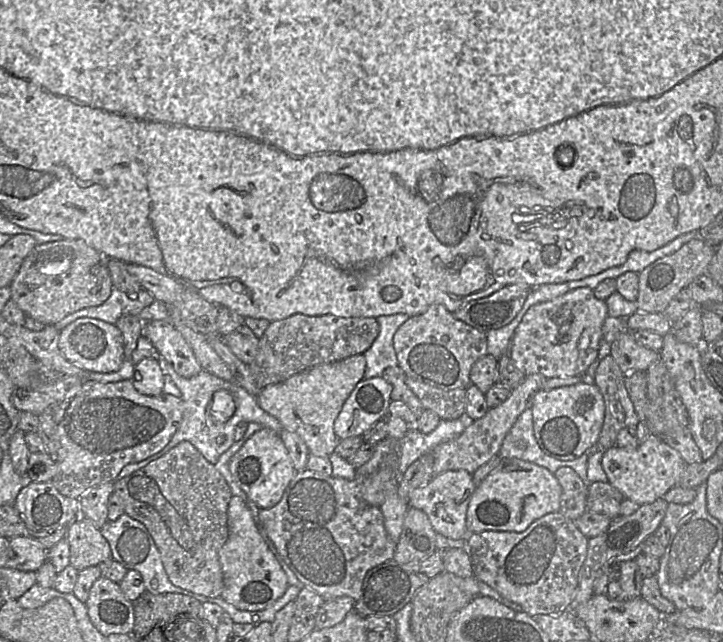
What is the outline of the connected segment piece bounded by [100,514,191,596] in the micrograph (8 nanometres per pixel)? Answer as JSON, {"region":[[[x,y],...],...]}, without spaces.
{"region":[[[123,514],[116,521],[108,521],[100,531],[110,545],[112,560],[119,562],[127,570],[138,571],[143,578],[147,592],[152,594],[176,593],[190,596],[190,591],[173,585],[169,580],[159,550],[141,522]]]}

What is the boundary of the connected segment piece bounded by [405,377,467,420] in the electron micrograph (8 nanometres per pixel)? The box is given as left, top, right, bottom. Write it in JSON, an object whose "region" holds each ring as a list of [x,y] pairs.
{"region":[[[406,377],[406,385],[421,401],[425,409],[435,412],[440,419],[455,420],[466,414],[465,388],[444,390]]]}

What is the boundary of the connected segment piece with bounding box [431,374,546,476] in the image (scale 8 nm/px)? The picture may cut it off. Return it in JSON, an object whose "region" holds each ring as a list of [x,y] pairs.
{"region":[[[542,374],[526,375],[522,383],[512,389],[510,396],[502,404],[490,408],[485,416],[474,420],[459,436],[436,446],[431,451],[434,458],[433,475],[450,470],[465,470],[472,474],[493,456],[498,455],[506,435],[518,417],[529,408],[532,398],[542,389],[545,379]]]}

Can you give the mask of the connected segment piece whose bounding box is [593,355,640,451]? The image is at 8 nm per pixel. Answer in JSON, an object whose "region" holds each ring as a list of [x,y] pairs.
{"region":[[[611,355],[600,359],[593,376],[605,403],[605,416],[599,435],[599,449],[616,445],[620,430],[638,424],[639,417],[625,386],[626,374]]]}

